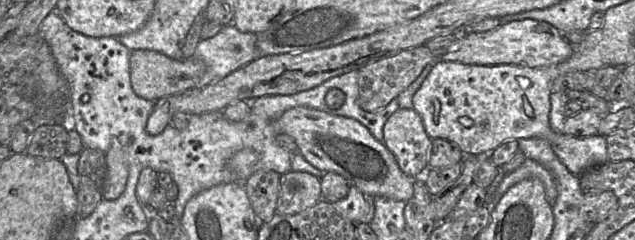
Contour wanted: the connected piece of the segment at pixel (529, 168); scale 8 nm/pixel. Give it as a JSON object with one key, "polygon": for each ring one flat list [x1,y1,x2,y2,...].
{"polygon":[[526,159,518,169,510,174,506,174,492,195,492,205,497,203,509,188,528,178,537,178,543,183,546,199,553,206,552,177,545,167,532,159]]}

